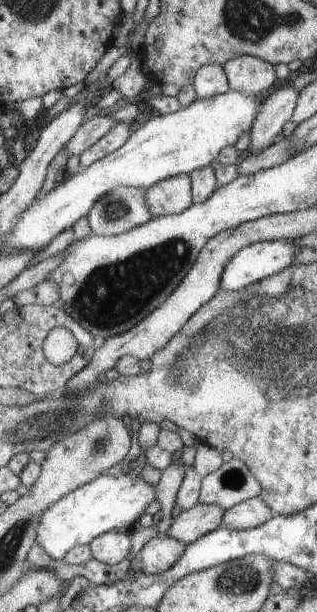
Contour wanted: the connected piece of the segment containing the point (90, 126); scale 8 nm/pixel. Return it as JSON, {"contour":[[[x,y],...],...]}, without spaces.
{"contour":[[[111,115],[96,116],[87,123],[80,124],[78,131],[74,133],[72,139],[65,145],[69,157],[72,154],[80,155],[89,147],[92,147],[101,137],[104,137],[118,123],[117,119]]]}

